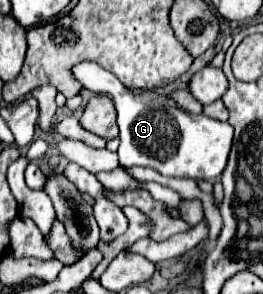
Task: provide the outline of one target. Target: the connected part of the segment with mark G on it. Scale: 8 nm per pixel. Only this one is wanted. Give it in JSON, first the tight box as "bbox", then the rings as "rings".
{"bbox":[74,61,232,181],"rings":[[[90,61],[78,63],[74,67],[74,75],[76,79],[80,79],[84,89],[104,91],[112,95],[120,127],[120,147],[118,147],[120,165],[152,167],[162,175],[190,177],[194,181],[200,179],[210,181],[224,171],[232,147],[232,127],[228,123],[210,119],[204,113],[192,115],[180,109],[164,93],[132,91],[124,87],[120,79],[116,79],[110,71],[104,71],[100,65]]]}

